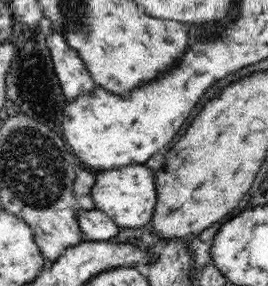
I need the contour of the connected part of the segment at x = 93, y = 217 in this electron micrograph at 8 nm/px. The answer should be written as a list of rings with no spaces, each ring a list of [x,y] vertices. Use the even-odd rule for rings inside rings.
[[[80,209],[77,212],[77,219],[86,240],[109,241],[110,238],[115,238],[121,230],[111,217],[97,209]]]

